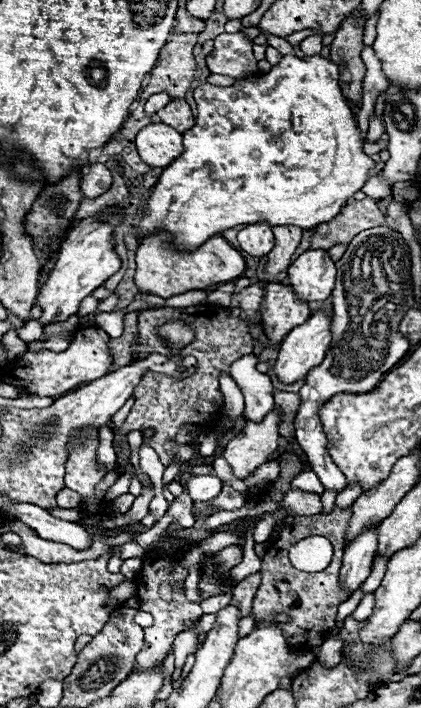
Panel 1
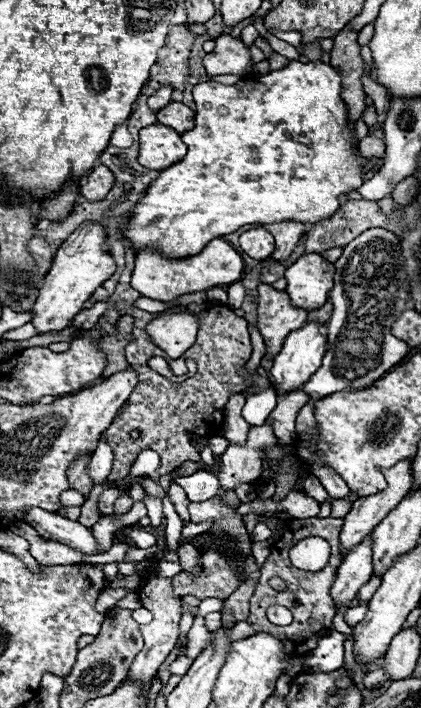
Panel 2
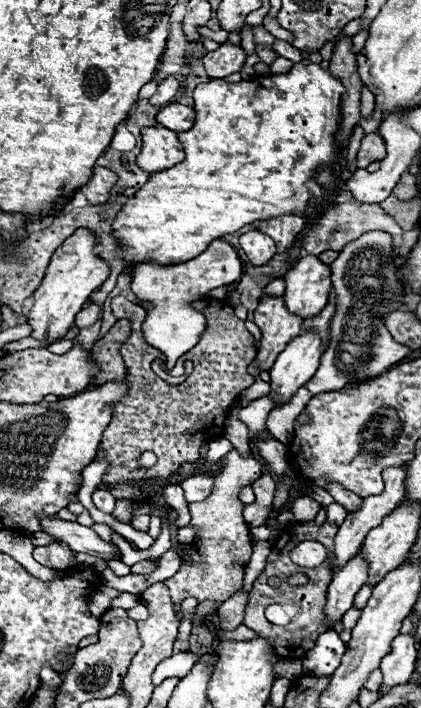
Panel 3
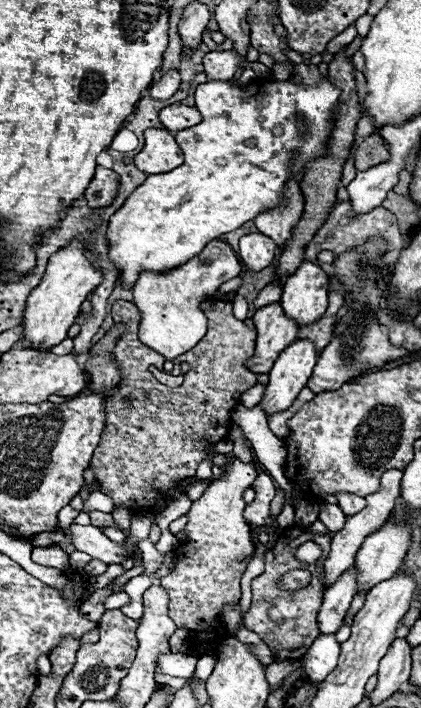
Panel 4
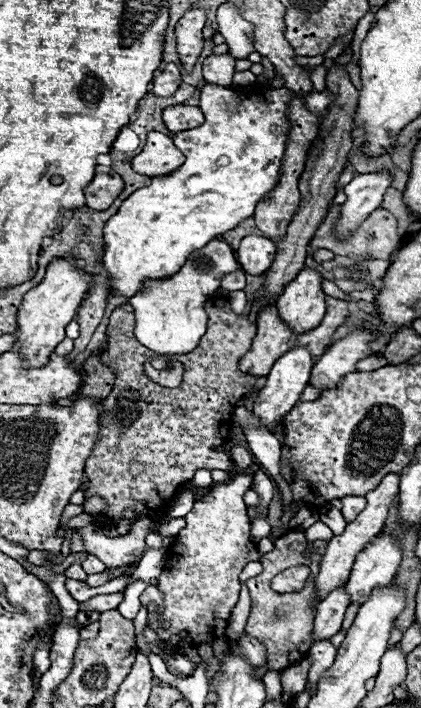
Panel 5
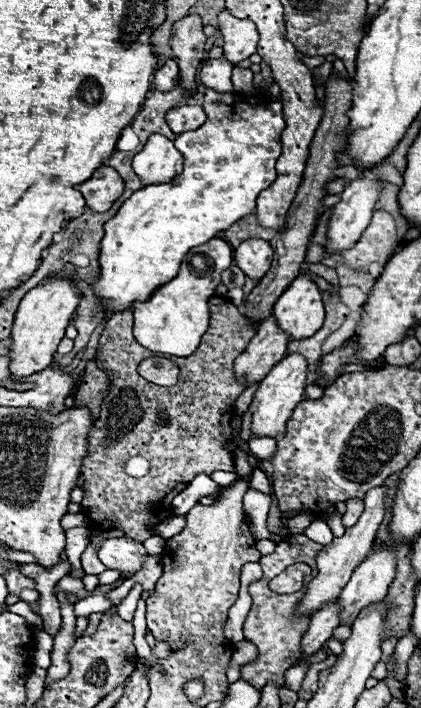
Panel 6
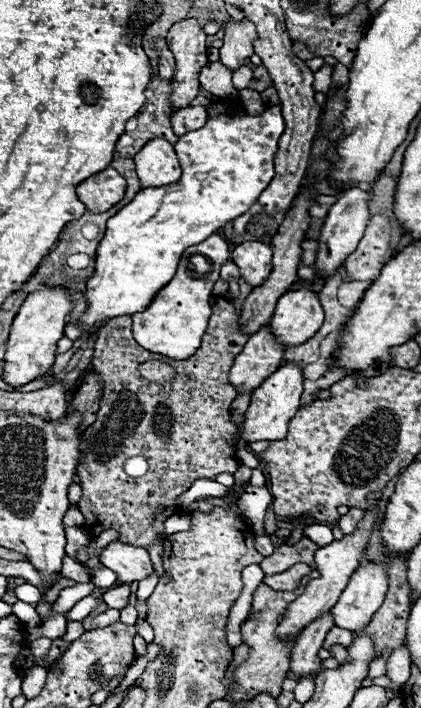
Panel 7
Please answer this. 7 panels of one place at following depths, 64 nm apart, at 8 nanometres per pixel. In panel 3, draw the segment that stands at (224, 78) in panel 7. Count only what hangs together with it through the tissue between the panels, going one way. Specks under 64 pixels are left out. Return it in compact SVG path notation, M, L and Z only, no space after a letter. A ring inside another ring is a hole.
M222 42L218 50L204 56L204 68L210 78L224 78L234 72L240 72L246 62L246 52L230 42Z

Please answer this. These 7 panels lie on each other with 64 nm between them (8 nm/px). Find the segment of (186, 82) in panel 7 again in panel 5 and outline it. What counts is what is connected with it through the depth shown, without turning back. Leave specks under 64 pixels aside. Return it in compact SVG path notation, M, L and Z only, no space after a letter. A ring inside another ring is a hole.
M190 8L176 24L176 42L180 62L186 70L192 70L202 52L202 28L206 26L206 12L202 8Z

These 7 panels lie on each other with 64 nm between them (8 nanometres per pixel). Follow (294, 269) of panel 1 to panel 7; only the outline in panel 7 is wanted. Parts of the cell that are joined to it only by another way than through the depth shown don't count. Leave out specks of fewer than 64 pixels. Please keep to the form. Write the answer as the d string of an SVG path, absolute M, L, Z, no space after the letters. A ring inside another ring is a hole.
M300 286L298 290L288 290L284 296L280 296L270 320L270 328L288 348L290 344L300 344L300 340L314 336L322 322L324 310L318 294L306 286Z

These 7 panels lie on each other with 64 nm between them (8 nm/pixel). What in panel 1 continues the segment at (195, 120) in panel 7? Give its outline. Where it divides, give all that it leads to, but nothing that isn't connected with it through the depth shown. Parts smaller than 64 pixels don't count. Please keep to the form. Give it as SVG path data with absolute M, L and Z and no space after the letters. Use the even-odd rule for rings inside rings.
M170 100L168 106L158 112L158 118L160 122L176 128L178 132L186 132L194 124L194 116L186 100Z

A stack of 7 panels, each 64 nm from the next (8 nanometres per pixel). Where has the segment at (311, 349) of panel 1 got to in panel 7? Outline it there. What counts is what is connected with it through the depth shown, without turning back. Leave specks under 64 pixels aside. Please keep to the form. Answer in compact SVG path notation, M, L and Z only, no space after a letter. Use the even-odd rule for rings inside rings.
M286 362L276 372L272 372L254 392L252 402L246 412L242 438L246 442L260 442L260 440L282 440L288 432L288 420L296 414L300 408L300 396L302 396L302 368L296 362Z

